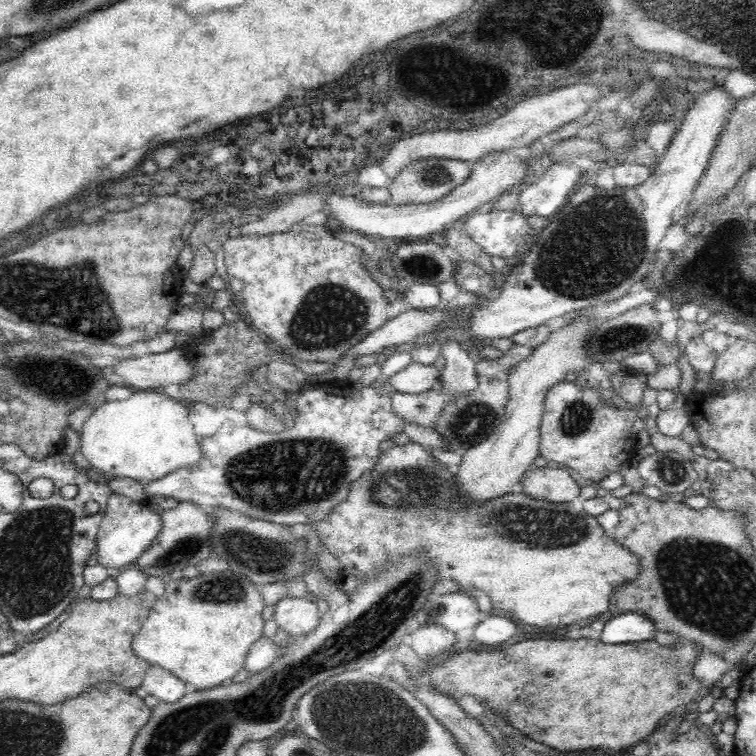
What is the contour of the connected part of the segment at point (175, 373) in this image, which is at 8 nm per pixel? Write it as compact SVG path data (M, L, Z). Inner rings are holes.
M172 349L158 354L133 357L118 362L109 374L116 374L126 386L158 388L168 384L182 386L193 377L192 365L183 349Z

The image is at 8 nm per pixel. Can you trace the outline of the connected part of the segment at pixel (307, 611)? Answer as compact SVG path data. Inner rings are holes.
M284 597L275 604L273 619L278 628L285 630L292 638L316 628L321 612L317 604L303 597Z

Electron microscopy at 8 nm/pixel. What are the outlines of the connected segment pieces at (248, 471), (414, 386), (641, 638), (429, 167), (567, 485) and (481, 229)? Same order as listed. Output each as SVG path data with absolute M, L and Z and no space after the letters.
M348 386L348 396L344 396L342 392L328 392L322 388L308 388L306 390L298 390L293 398L295 400L295 423L290 429L284 429L282 432L264 432L249 426L240 426L238 422L224 422L224 426L220 428L220 432L216 432L214 436L206 436L199 441L201 459L193 465L186 465L182 468L169 472L166 476L160 477L158 480L144 483L144 493L147 495L147 501L163 500L164 498L174 498L174 500L191 501L201 505L206 510L212 510L217 507L232 511L240 511L250 519L266 520L274 524L287 525L288 527L302 528L307 523L318 524L334 511L334 506L340 504L342 500L348 498L350 494L350 484L358 482L366 472L370 472L374 466L378 466L380 460L380 442L390 440L392 436L399 435L404 431L404 421L401 415L398 415L388 396L380 396L380 392L374 386L368 386L364 390L360 390L360 400L354 400L354 388Z
M412 361L407 368L393 374L389 383L404 394L423 394L437 386L440 377L441 371L433 365L423 366Z
M628 612L620 616L608 616L598 636L604 644L642 643L655 640L656 627L643 613Z
M423 158L409 162L391 180L388 190L390 203L396 206L408 206L410 203L428 204L448 194L457 186L460 186L471 174L471 163L443 158Z
M551 464L531 467L520 480L523 493L551 503L571 503L579 500L580 485L563 467Z
M494 210L487 214L476 213L464 225L467 235L476 244L479 244L487 255L511 259L521 255L521 248L528 236L528 230L530 230L526 216L514 211L499 212Z

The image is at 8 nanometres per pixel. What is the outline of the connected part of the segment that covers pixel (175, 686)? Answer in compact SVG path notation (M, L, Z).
M150 665L141 685L162 702L171 703L186 694L186 683L160 666Z

